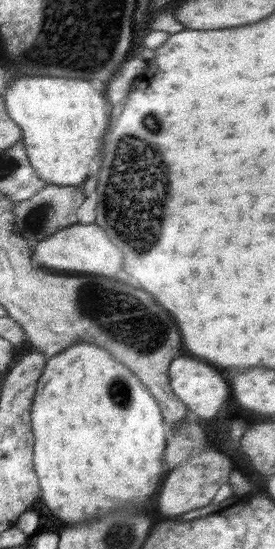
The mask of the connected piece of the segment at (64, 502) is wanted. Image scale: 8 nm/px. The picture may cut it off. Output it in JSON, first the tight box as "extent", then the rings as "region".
{"extent":[30,341,168,525],"region":[[[79,341],[69,345],[65,350],[62,350],[62,353],[48,358],[46,369],[42,371],[42,375],[38,381],[38,387],[36,387],[34,399],[30,408],[30,418],[34,436],[33,468],[35,474],[38,476],[40,490],[42,490],[41,499],[54,511],[56,517],[60,517],[60,520],[67,522],[68,525],[94,522],[103,518],[107,512],[111,512],[114,508],[128,507],[128,505],[122,505],[120,501],[134,503],[134,505],[130,505],[130,507],[136,509],[136,511],[150,511],[150,507],[152,507],[152,503],[154,503],[156,489],[158,485],[162,486],[167,475],[162,465],[163,451],[168,436],[167,428],[155,397],[142,385],[139,379],[130,372],[130,369],[126,368],[126,365],[122,365],[122,363],[115,361],[110,353],[108,353],[107,349],[90,342]]]}

